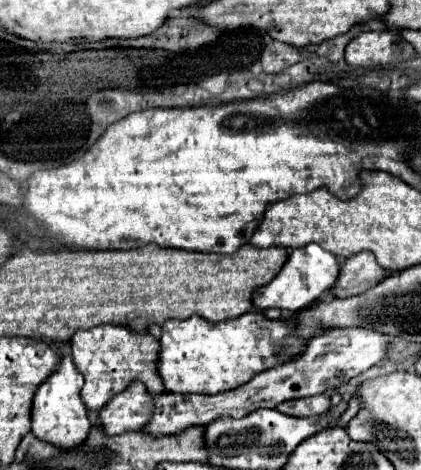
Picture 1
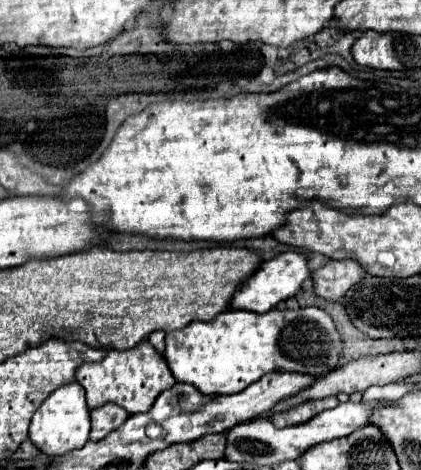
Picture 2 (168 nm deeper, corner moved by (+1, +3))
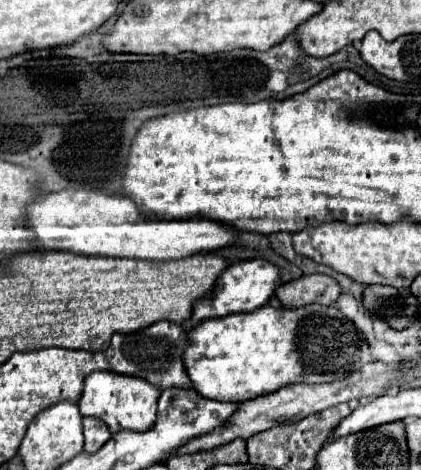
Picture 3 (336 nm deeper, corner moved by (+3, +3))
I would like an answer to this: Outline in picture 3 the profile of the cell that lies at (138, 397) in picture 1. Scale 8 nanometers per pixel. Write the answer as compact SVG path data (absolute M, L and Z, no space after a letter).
M83 417L83 433L85 433L85 451L87 453L97 451L111 437L109 427L99 417Z

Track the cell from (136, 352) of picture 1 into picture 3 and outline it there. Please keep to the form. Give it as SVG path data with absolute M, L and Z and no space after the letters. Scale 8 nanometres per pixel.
M93 371L85 377L83 393L79 399L79 411L83 417L99 417L107 423L111 433L117 433L123 427L129 427L133 431L145 431L149 423L153 423L157 413L157 399L161 395L161 389L141 377L131 375L119 375L113 371Z

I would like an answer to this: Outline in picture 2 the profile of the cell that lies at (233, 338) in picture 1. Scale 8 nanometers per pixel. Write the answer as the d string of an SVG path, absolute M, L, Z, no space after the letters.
M319 307L303 309L271 309L263 315L251 311L223 311L211 321L193 321L179 331L167 333L165 359L173 377L181 383L195 385L203 395L229 395L239 393L251 383L259 381L265 373L271 371L289 371L289 373L309 373L323 375L339 367L339 357L343 353L343 337L335 333L333 319Z

